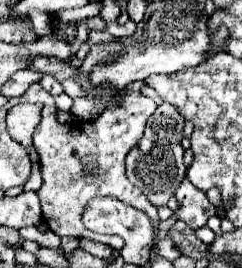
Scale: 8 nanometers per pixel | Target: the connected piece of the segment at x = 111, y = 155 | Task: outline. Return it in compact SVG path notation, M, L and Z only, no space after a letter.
M34 83L24 95L22 103L28 101L42 101L41 121L36 127L32 145L40 155L40 169L42 169L42 187L38 191L44 223L56 235L72 235L72 237L85 237L87 239L110 244L114 250L120 250L124 241L117 235L97 234L89 231L82 225L82 213L86 203L94 197L116 197L134 209L144 211L154 229L158 231L160 217L158 209L146 199L146 195L136 189L126 177L124 159L128 151L140 141L146 121L158 107L150 97L142 95L140 91L122 89L112 97L112 103L104 109L104 113L94 121L72 121L72 123L59 123L56 118L58 107L50 93L46 93L40 83Z

